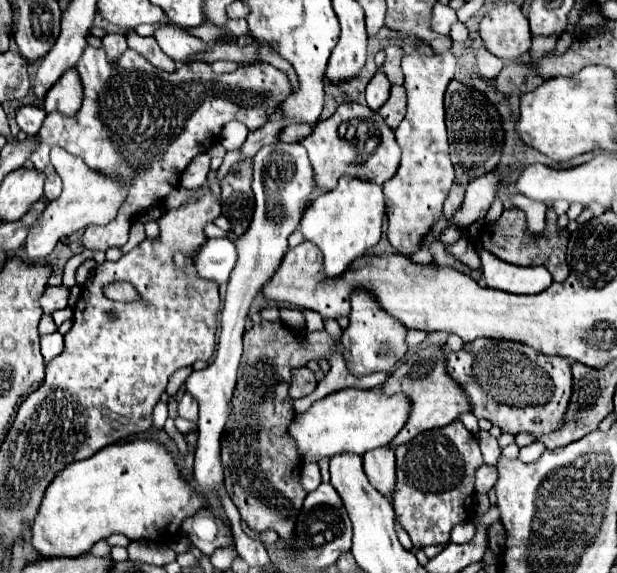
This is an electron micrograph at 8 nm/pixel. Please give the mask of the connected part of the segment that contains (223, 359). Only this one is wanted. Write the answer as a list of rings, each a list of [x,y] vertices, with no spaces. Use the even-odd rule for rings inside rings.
[[[268,144],[260,148],[260,152],[254,156],[254,180],[252,190],[256,196],[256,210],[252,224],[248,232],[240,238],[236,238],[236,250],[238,250],[238,262],[232,270],[224,308],[220,314],[220,338],[218,338],[218,350],[214,362],[200,370],[192,372],[188,380],[184,382],[184,392],[192,394],[198,400],[200,406],[200,420],[198,420],[198,448],[196,448],[196,462],[194,462],[194,480],[202,494],[206,490],[214,490],[218,506],[214,508],[218,514],[224,514],[222,498],[216,492],[224,486],[224,468],[220,460],[220,438],[224,432],[224,426],[230,416],[232,408],[232,394],[236,388],[236,372],[242,356],[242,334],[244,324],[248,316],[248,308],[260,288],[266,280],[272,278],[276,272],[284,252],[288,250],[288,236],[298,228],[302,212],[306,208],[306,200],[312,192],[312,166],[308,162],[306,150],[302,144]]]

